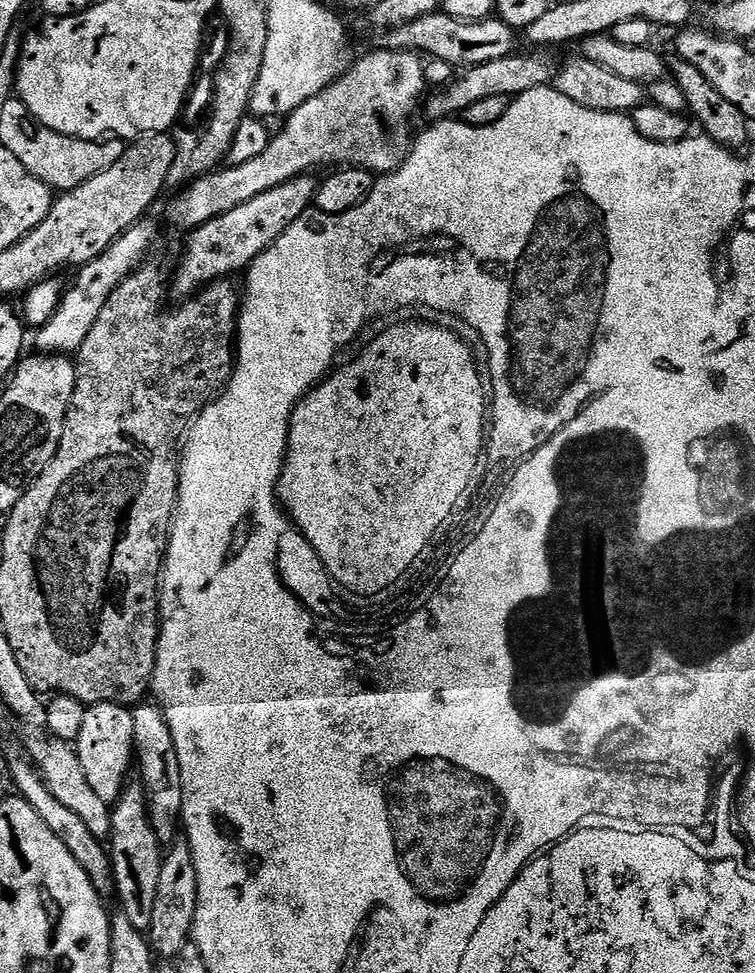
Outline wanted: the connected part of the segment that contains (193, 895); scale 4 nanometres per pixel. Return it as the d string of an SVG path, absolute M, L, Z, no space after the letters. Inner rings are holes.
M176 842L163 853L160 862L158 898L154 898L154 919L150 921L146 933L148 943L157 957L179 956L182 949L192 940L192 927L197 910L198 874L194 870L192 847L187 842Z

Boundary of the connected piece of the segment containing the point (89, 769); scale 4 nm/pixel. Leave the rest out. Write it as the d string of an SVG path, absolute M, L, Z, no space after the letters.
M102 702L93 704L84 713L82 730L78 738L74 741L74 747L78 758L82 762L82 770L86 773L86 780L90 782L98 798L106 802L109 806L115 805L121 796L125 795L126 788L124 783L128 780L128 771L133 771L134 757L136 755L136 738L134 736L134 718L132 717L133 709L131 707L115 704L114 702Z

